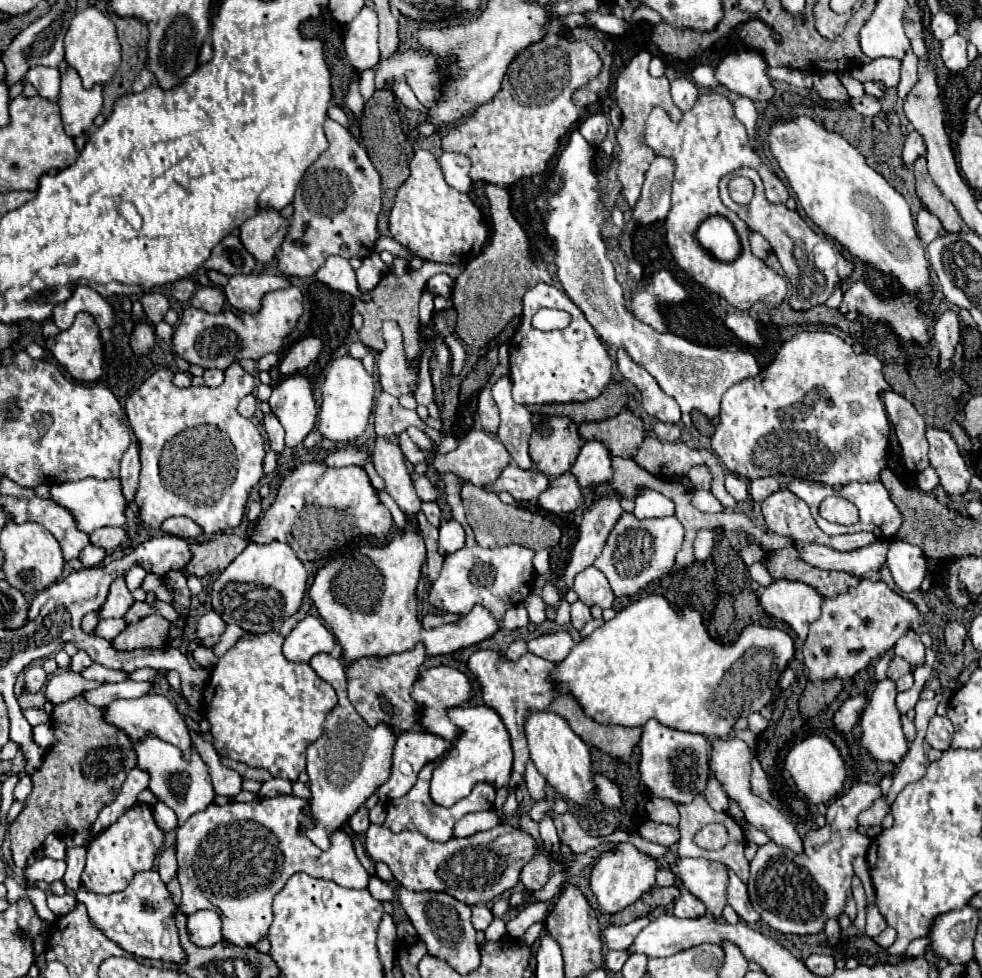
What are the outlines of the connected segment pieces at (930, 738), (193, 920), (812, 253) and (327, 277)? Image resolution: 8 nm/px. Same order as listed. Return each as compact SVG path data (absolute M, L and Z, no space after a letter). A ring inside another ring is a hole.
M933 716L927 728L927 736L925 742L931 748L937 750L947 750L951 746L951 738L953 738L953 724L949 722L947 716Z
M199 910L187 916L189 940L197 946L213 946L221 936L221 916L215 910Z
M739 168L733 174L723 176L721 182L719 182L719 194L721 194L723 204L729 210L733 210L741 220L745 220L751 230L763 234L769 240L769 244L773 246L773 252L779 258L779 264L785 270L785 276L787 276L787 280L791 284L791 294L789 294L789 300L787 300L791 304L791 308L795 308L795 310L809 310L811 306L823 304L833 294L833 290L851 276L853 262L843 256L843 252L837 248L835 240L829 240L829 238L813 232L809 228L809 224L795 210L789 210L785 204L773 206L773 204L769 204L765 200L763 182L761 182L759 174L753 168ZM733 176L747 176L747 178L753 180L755 196L749 202L749 208L739 206L739 204L735 204L729 198L727 184L729 184L729 180ZM809 262L813 262L811 268L809 268Z
M329 256L323 268L317 272L317 280L327 284L333 290L341 290L351 294L354 299L370 300L367 294L361 294L353 268L347 258L341 256Z

